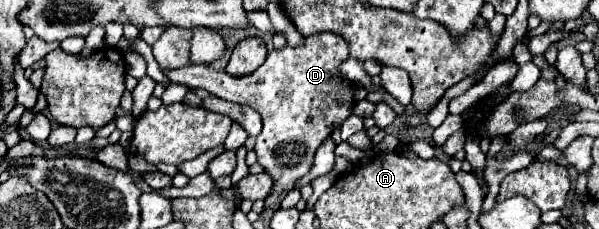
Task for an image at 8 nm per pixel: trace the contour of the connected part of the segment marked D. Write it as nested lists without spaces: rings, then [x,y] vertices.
[[[322,32],[306,36],[296,48],[284,46],[272,50],[266,62],[246,76],[230,76],[224,70],[210,66],[176,68],[164,72],[168,82],[184,84],[188,88],[204,88],[206,92],[254,108],[262,116],[262,132],[256,136],[258,162],[274,178],[274,192],[266,198],[266,208],[280,206],[286,192],[290,192],[298,178],[310,168],[316,150],[332,136],[332,132],[352,114],[354,84],[340,72],[340,64],[348,58],[348,44],[340,34]]]

